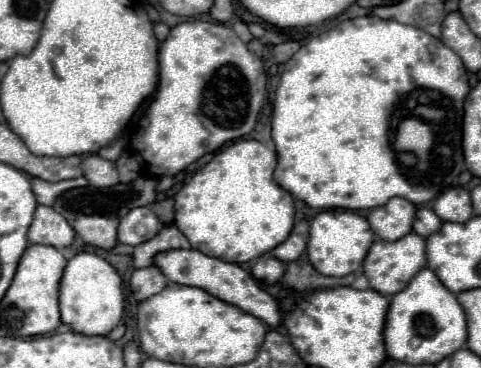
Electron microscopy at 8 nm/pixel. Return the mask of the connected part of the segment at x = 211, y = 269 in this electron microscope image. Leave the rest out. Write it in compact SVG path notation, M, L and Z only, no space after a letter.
M169 250L169 252L155 256L155 266L159 266L163 270L163 274L169 278L169 282L209 290L209 294L245 310L247 314L253 314L255 318L261 318L265 324L269 324L273 328L281 324L281 310L279 310L279 304L275 302L275 298L271 294L267 294L257 284L257 280L249 272L245 272L239 264L229 264L219 258L205 256L199 250Z

